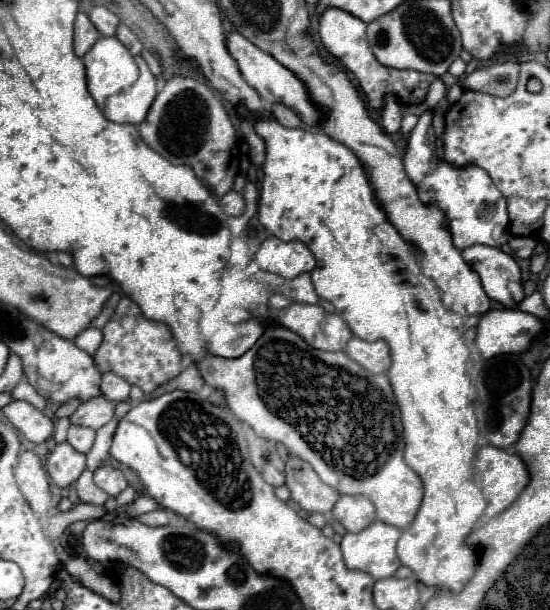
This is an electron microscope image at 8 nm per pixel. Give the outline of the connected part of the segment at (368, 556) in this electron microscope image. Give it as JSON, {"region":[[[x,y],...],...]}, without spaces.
{"region":[[[372,522],[362,532],[344,534],[340,548],[346,566],[350,570],[366,572],[374,580],[394,576],[400,566],[396,556],[396,542],[400,534],[402,530],[384,522]]]}

